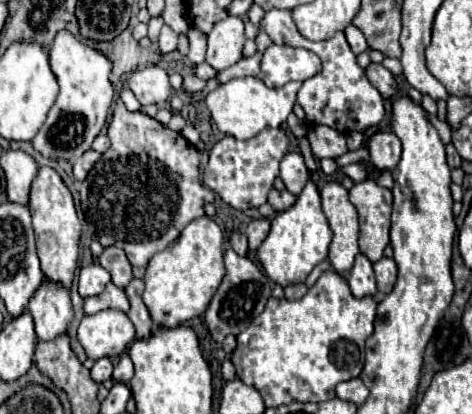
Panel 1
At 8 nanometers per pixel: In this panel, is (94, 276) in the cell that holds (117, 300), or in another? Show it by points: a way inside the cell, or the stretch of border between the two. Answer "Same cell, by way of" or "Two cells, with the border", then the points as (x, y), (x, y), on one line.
Two cells, with the border (84, 299), (98, 296), (105, 290), (107, 284), (112, 281)

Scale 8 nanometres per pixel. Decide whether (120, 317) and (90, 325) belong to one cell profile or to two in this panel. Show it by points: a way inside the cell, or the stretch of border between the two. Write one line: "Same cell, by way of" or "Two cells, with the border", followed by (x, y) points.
Same cell, by way of (105, 322)

